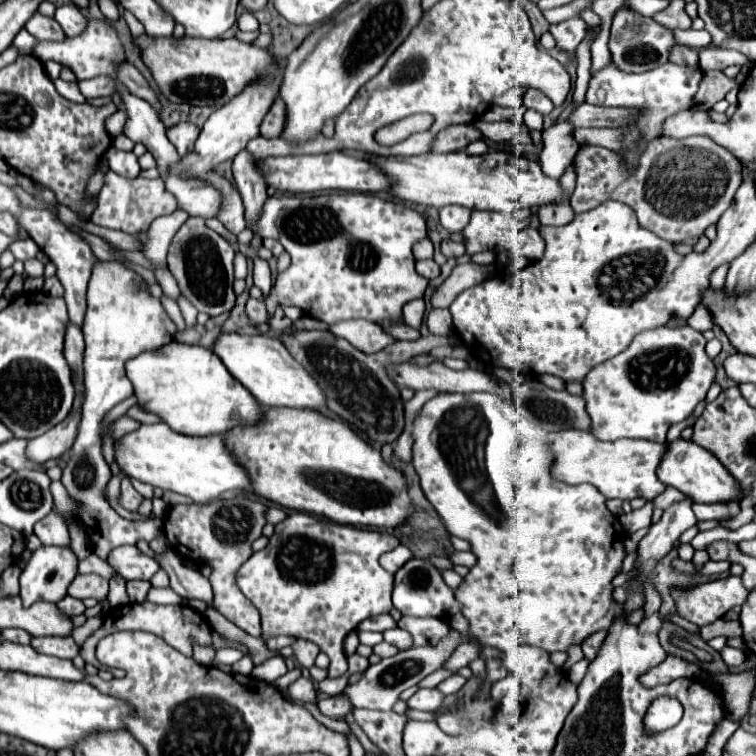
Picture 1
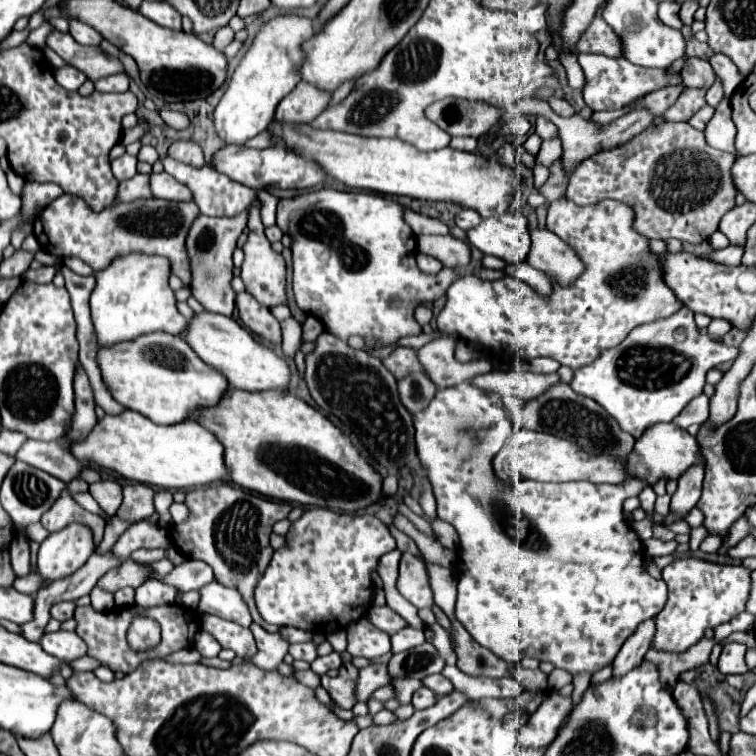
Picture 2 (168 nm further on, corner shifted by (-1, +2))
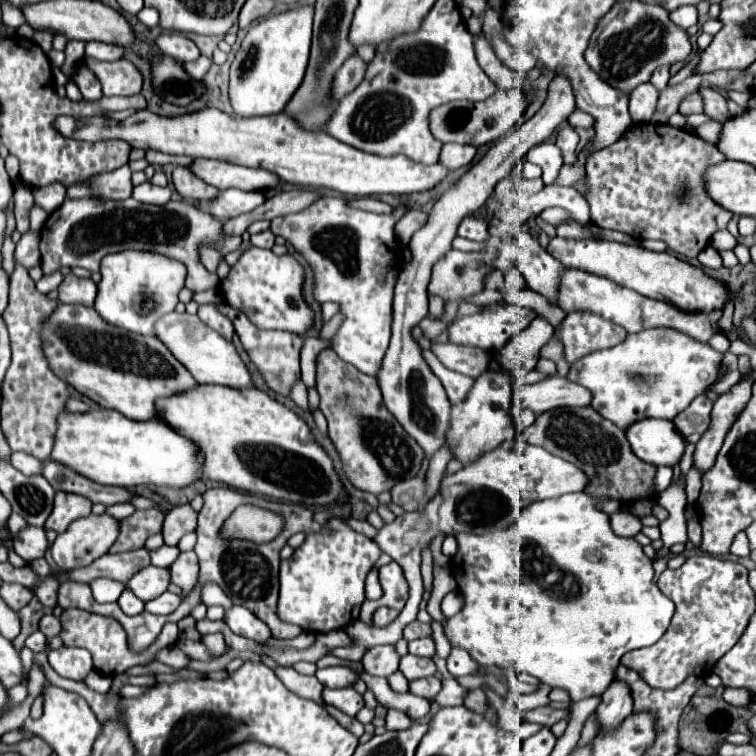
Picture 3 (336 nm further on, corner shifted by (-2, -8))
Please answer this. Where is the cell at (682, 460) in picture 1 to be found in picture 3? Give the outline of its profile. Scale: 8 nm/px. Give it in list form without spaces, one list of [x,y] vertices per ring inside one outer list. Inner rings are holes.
[[[641,419],[633,423],[625,435],[633,453],[655,467],[677,465],[681,461],[685,439],[679,435],[673,421]]]

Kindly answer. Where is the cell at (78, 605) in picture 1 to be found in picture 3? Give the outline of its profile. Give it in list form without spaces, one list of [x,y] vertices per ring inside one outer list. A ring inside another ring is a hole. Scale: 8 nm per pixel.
[[[47,613],[47,615],[43,615],[43,617],[39,619],[39,631],[45,633],[45,637],[51,639],[51,637],[59,635],[59,631],[61,631],[61,623],[59,623],[59,619],[57,619],[55,615]]]

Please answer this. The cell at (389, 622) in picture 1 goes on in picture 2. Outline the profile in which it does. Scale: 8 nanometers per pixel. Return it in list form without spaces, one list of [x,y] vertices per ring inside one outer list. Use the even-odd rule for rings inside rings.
[[[372,607],[370,609],[370,613],[366,615],[366,619],[374,625],[374,627],[378,627],[380,631],[384,631],[384,633],[388,633],[388,635],[394,635],[396,631],[400,631],[400,629],[404,629],[406,627],[406,621],[398,615],[398,613],[394,613],[392,609],[388,609],[388,607]]]

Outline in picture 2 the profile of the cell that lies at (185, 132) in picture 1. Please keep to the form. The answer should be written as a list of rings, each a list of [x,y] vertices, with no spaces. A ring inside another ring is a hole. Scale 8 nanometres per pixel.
[[[178,139],[170,145],[168,149],[168,155],[182,161],[182,163],[188,163],[188,165],[194,165],[194,167],[202,167],[204,165],[204,153],[202,153],[202,147],[198,143],[194,143],[192,139]]]

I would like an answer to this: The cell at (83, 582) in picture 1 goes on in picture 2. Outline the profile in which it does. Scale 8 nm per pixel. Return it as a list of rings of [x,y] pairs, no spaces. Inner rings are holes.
[[[126,561],[122,567],[112,569],[110,573],[106,573],[102,579],[98,579],[96,587],[100,587],[102,591],[114,593],[122,587],[138,587],[148,579],[150,569],[136,563],[136,561]]]

